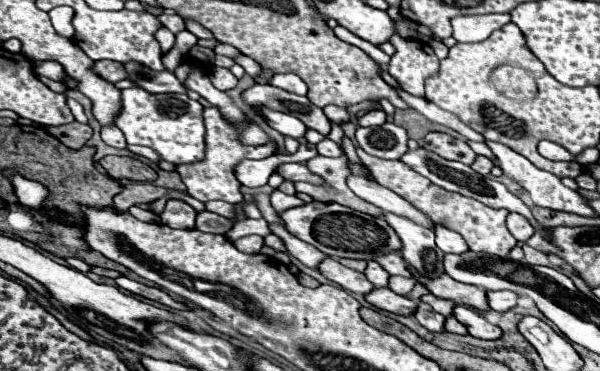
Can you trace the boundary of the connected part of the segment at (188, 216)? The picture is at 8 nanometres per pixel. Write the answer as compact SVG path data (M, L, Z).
M169 200L161 212L161 222L171 228L195 228L197 212L179 200Z

